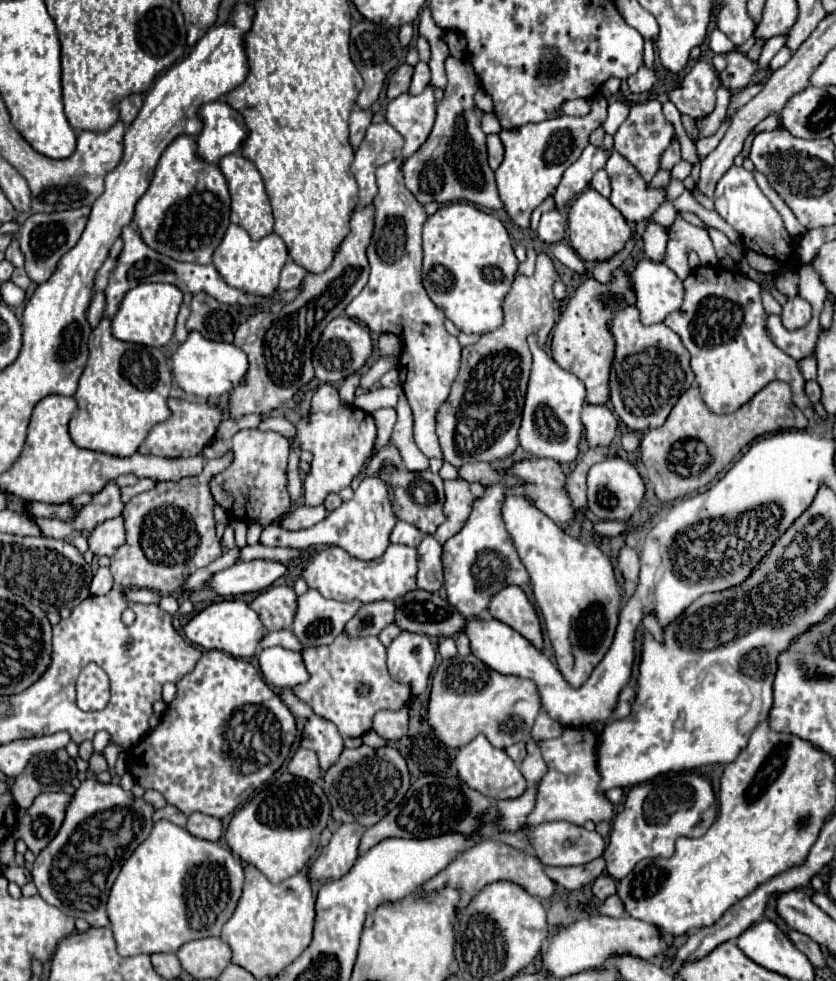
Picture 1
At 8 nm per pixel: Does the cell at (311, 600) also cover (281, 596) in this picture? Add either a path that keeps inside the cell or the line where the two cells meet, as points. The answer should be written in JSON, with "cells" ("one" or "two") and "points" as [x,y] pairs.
{"cells":"two","points":[[291,628],[293,614],[296,612],[297,607],[297,597]]}

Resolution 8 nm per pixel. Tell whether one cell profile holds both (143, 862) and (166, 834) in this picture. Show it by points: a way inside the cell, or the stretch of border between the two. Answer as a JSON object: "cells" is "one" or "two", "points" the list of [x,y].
{"cells":"one","points":[[145,862]]}

